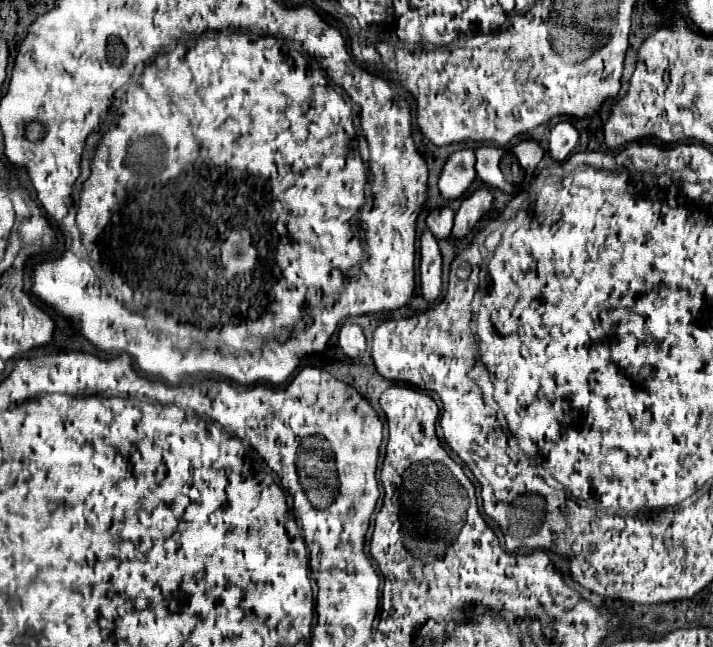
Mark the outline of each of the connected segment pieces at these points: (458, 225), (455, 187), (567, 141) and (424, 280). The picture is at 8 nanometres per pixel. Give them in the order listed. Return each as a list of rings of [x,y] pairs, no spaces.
[[[481,188],[475,190],[471,196],[467,196],[461,202],[461,208],[455,214],[455,224],[453,224],[453,236],[455,238],[465,238],[471,234],[475,224],[491,210],[493,206],[493,196],[489,190]]]
[[[459,150],[449,156],[441,178],[439,178],[439,190],[445,200],[457,200],[461,198],[471,182],[475,180],[475,152],[473,150]]]
[[[559,122],[549,136],[549,154],[553,160],[557,162],[565,162],[567,156],[571,154],[571,150],[577,146],[579,140],[579,132],[573,124],[569,122]]]
[[[425,230],[421,236],[421,264],[419,264],[423,298],[433,304],[443,288],[443,258],[435,236]]]

